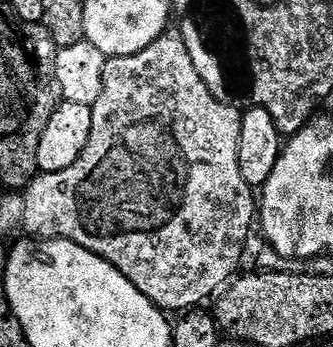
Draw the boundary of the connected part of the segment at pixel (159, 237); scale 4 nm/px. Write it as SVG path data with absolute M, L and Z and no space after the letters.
M177 33L159 36L150 47L131 57L106 58L102 81L99 101L95 101L92 106L91 137L87 137L87 149L83 149L79 161L75 161L75 165L67 165L67 169L62 171L38 174L37 178L24 188L26 208L23 210L21 223L24 234L35 239L66 239L75 245L83 245L83 249L115 265L115 269L119 269L119 273L123 273L123 277L127 277L127 281L131 281L131 285L135 285L135 289L139 289L143 297L150 299L166 313L184 313L200 308L204 299L212 300L238 274L237 266L241 263L241 254L245 251L249 230L252 227L254 230L255 227L255 191L247 185L247 181L243 181L243 173L239 173L237 160L242 112L236 111L236 106L218 102L210 94L203 85L203 79L195 73L195 65L191 65L187 45L183 45L181 36Z

